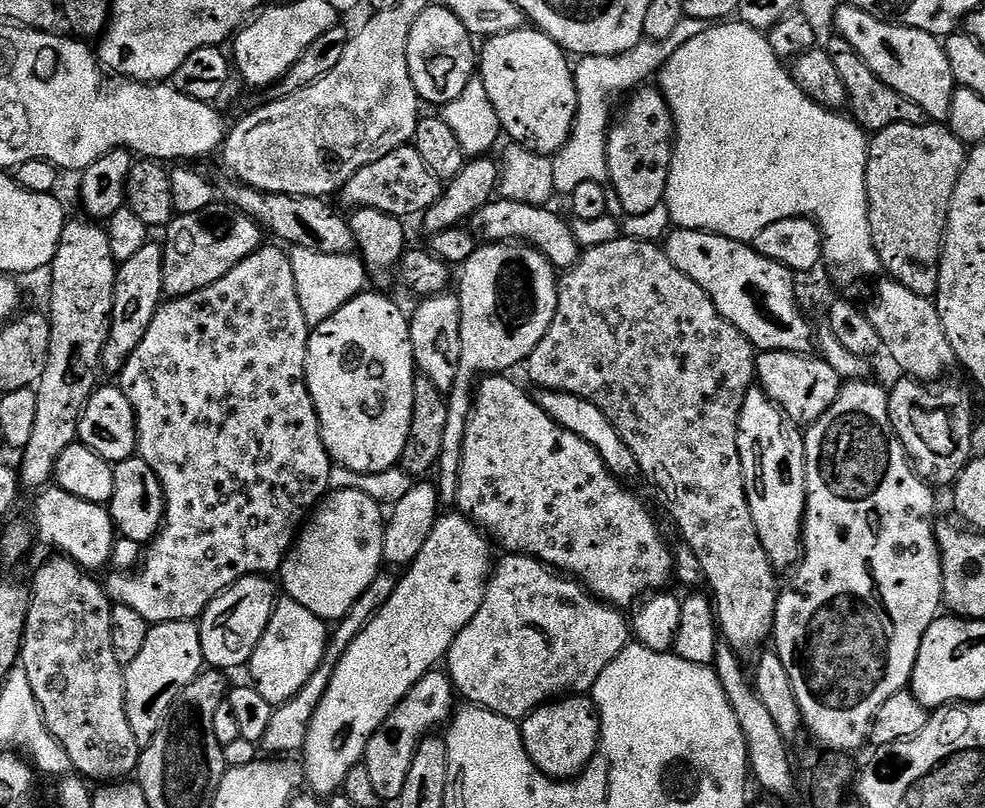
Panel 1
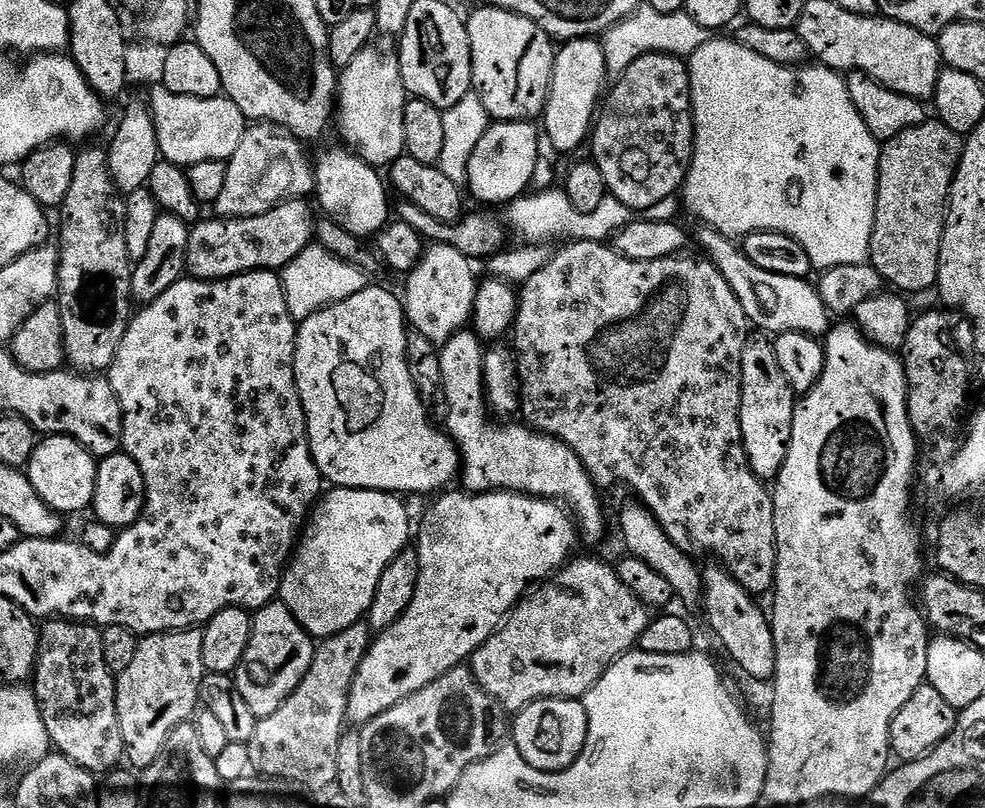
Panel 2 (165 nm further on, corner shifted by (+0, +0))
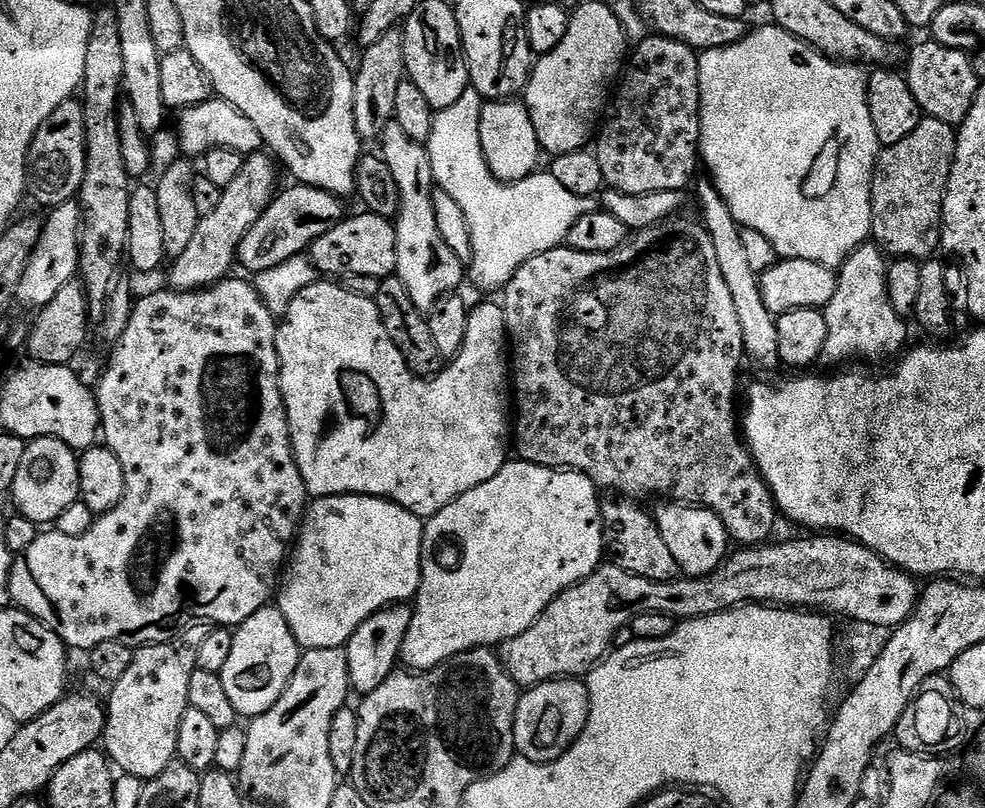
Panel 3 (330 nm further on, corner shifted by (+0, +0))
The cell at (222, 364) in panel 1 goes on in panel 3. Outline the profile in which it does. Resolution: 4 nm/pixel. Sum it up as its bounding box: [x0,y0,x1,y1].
[8,278,310,650]

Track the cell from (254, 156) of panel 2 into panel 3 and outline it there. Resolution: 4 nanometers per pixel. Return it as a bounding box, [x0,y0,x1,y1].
[171,154,278,292]

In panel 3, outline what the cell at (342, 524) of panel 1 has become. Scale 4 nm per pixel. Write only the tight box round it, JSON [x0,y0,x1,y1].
[278,496,425,649]

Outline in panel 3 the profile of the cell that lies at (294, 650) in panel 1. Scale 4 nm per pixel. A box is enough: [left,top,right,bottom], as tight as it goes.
[219,606,302,717]

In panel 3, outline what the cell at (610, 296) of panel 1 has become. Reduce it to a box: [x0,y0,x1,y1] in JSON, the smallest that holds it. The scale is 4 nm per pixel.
[502,218,778,546]

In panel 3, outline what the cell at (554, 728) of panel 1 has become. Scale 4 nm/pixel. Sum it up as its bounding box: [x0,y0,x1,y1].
[514,678,588,764]

